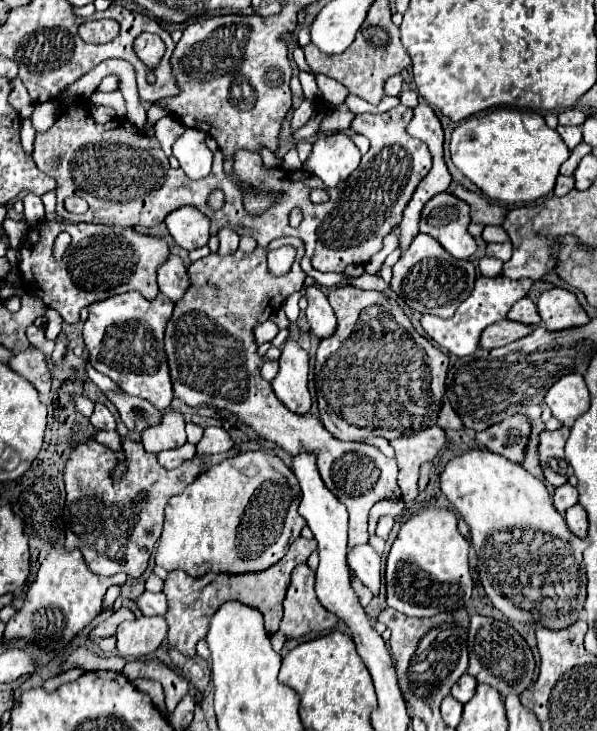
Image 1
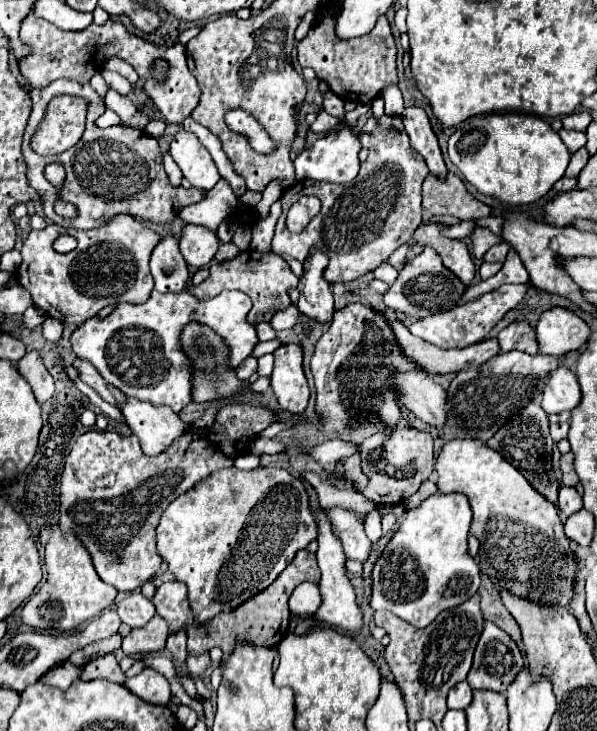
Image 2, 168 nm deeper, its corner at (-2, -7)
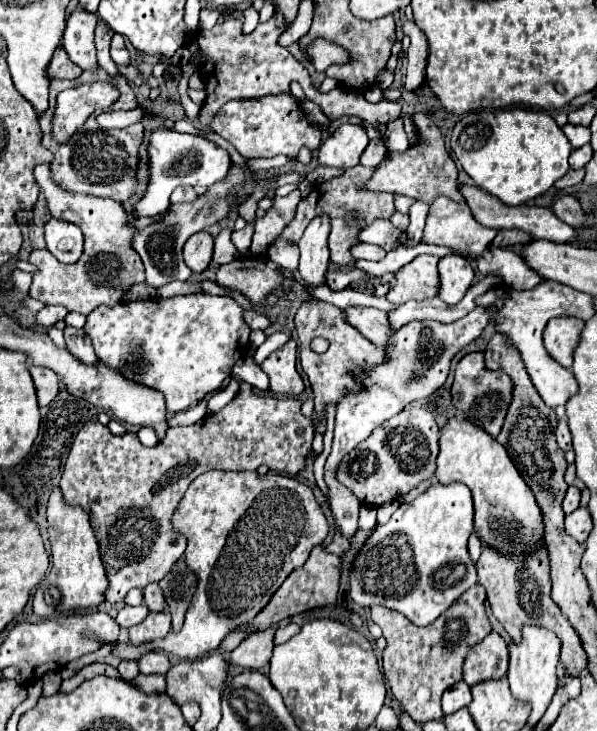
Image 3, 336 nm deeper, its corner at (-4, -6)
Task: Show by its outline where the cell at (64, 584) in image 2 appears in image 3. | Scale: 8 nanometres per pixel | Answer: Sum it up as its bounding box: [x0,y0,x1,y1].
[33,488,107,616]

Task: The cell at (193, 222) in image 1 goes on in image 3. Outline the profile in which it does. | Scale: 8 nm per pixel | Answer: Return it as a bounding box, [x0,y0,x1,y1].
[183,232,213,272]

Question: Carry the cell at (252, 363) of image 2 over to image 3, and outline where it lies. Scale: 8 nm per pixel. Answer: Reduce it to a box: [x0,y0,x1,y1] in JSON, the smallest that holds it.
[207,378,239,412]

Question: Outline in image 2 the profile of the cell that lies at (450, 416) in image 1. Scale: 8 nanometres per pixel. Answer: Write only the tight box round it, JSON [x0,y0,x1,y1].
[395,371,447,427]

